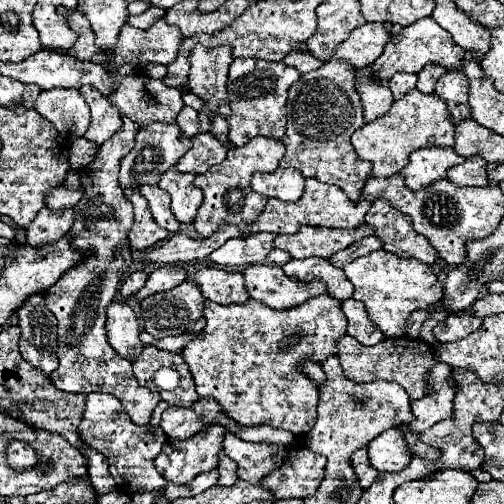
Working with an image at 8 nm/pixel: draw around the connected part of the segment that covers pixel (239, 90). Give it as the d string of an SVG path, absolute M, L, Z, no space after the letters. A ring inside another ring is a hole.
M233 59L229 67L229 103L231 103L231 117L229 123L229 141L233 145L245 145L257 135L281 139L285 135L285 103L287 103L287 89L299 79L301 75L287 67L283 61L273 63L265 59Z

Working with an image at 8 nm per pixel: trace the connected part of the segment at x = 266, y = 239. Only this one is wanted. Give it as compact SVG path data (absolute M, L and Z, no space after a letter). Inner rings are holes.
M257 233L241 239L229 239L223 247L213 251L209 259L217 265L251 265L251 263L265 263L265 257L273 249L275 233Z

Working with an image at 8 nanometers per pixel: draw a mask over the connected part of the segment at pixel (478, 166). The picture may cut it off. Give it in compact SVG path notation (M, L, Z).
M473 155L469 159L465 159L461 165L455 165L453 169L449 169L447 177L461 187L467 185L475 185L475 187L485 187L487 181L487 163L483 161L481 155Z

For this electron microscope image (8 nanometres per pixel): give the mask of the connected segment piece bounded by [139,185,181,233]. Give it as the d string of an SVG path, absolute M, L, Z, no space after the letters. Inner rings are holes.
M141 185L141 195L149 201L149 209L153 213L153 219L159 227L167 229L167 231L179 231L179 221L175 219L175 215L171 213L171 199L169 195L159 189L157 185Z

